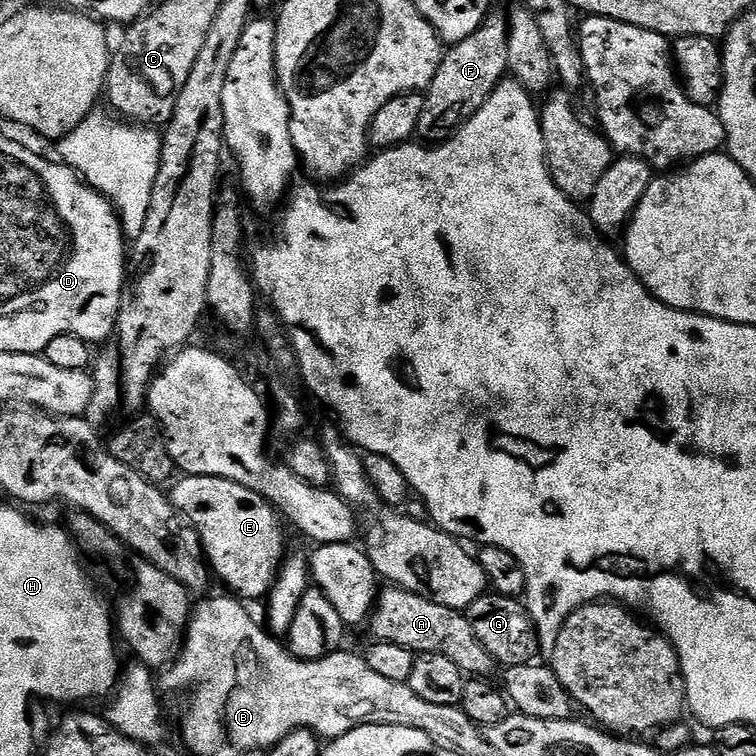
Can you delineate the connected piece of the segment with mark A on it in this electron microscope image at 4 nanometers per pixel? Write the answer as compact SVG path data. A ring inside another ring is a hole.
M388 586L376 598L370 617L371 626L376 640L394 642L394 646L406 646L406 650L417 654L442 654L469 677L491 677L494 669L492 656L486 646L474 638L474 630L470 630L470 622L463 611L438 606L438 602L430 602L410 590Z

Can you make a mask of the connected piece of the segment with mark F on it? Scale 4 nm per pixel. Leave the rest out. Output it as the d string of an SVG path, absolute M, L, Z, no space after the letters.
M489 11L470 38L451 45L441 55L438 74L423 93L422 118L418 118L416 136L424 142L451 140L471 116L478 114L490 94L508 72L508 17L502 11Z

